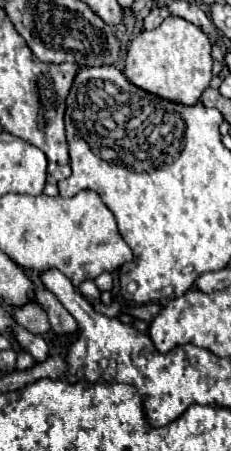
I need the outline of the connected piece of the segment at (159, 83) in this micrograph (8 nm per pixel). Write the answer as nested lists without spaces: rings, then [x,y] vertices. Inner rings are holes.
[[[168,17],[160,27],[142,31],[130,41],[124,59],[124,75],[132,85],[152,95],[182,105],[194,105],[212,77],[210,39],[182,17]]]

